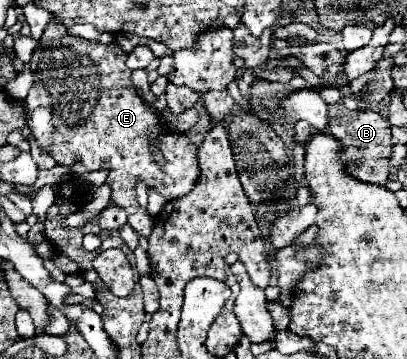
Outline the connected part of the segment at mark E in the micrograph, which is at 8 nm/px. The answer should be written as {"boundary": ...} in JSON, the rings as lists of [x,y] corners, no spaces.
{"boundary":[[[53,17],[53,23],[49,23],[49,27],[43,31],[39,45],[35,47],[31,63],[29,63],[35,81],[25,99],[25,103],[29,105],[27,125],[29,125],[35,141],[39,143],[39,147],[43,151],[51,151],[51,155],[55,157],[55,161],[59,165],[69,167],[75,163],[77,157],[89,169],[101,169],[105,163],[111,163],[111,171],[109,171],[109,179],[107,179],[107,185],[111,185],[111,189],[113,189],[111,203],[123,207],[129,213],[127,223],[139,235],[149,235],[151,233],[151,217],[137,203],[137,197],[135,197],[137,179],[143,179],[149,187],[155,187],[167,199],[179,199],[179,197],[187,195],[195,187],[197,175],[199,175],[197,145],[193,145],[185,135],[163,133],[159,137],[159,149],[163,151],[167,165],[159,167],[153,161],[147,133],[157,129],[159,117],[155,113],[151,113],[147,109],[145,101],[137,95],[137,89],[131,83],[131,69],[125,65],[125,59],[127,59],[127,53],[117,43],[103,45],[97,41],[73,37],[67,33],[61,19]]]}

